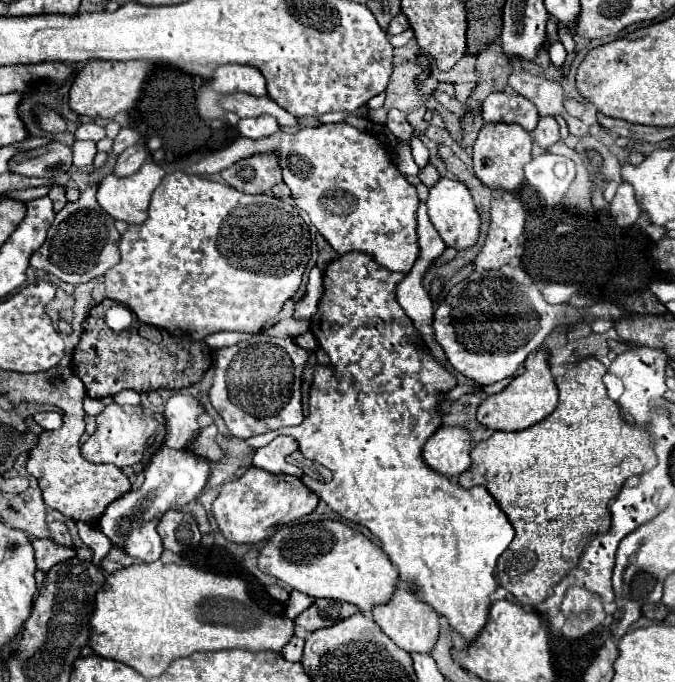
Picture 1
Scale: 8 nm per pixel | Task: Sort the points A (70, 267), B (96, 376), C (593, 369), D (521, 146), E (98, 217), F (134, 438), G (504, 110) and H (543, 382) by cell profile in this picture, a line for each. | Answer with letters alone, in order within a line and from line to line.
A E
B
C
D
F
G
H

